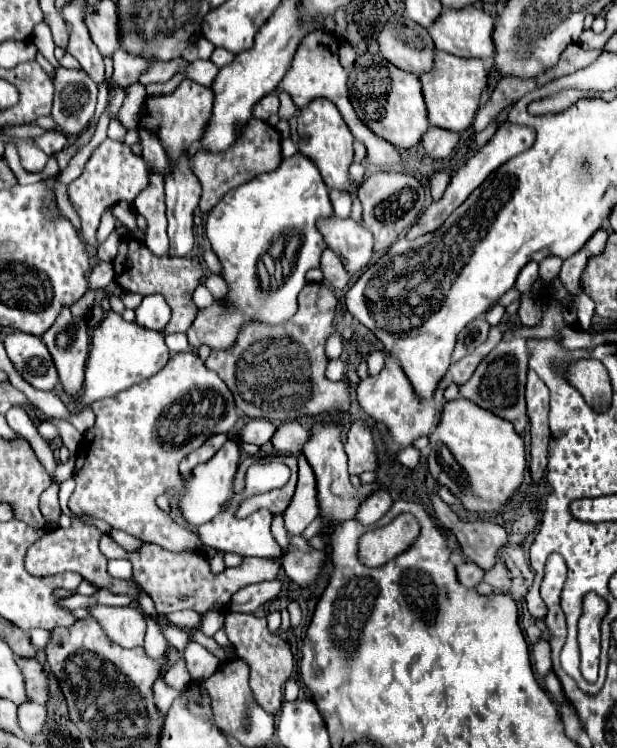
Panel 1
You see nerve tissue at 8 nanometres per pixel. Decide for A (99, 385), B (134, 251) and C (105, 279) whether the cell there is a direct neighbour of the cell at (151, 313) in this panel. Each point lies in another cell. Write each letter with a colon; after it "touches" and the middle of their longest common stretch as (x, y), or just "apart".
A: touches (149, 328)
B: touches (167, 303)
C: apart

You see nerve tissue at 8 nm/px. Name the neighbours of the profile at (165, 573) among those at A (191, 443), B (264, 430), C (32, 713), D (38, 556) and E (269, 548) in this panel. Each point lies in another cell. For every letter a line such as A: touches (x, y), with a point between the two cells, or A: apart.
A: touches (170, 550)
B: apart
C: apart
D: touches (100, 549)
E: touches (262, 557)

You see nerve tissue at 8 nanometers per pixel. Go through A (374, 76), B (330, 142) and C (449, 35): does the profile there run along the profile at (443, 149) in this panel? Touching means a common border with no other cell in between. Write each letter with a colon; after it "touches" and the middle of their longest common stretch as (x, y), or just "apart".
A: touches (423, 134)
B: apart
C: apart

